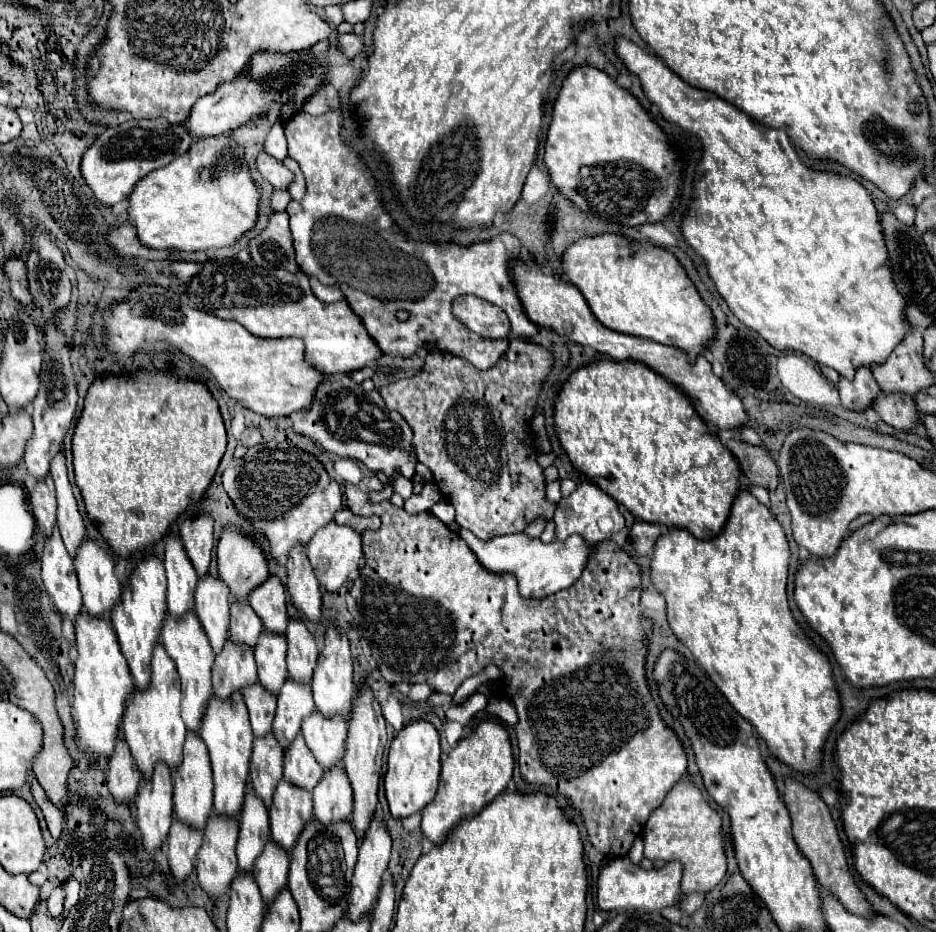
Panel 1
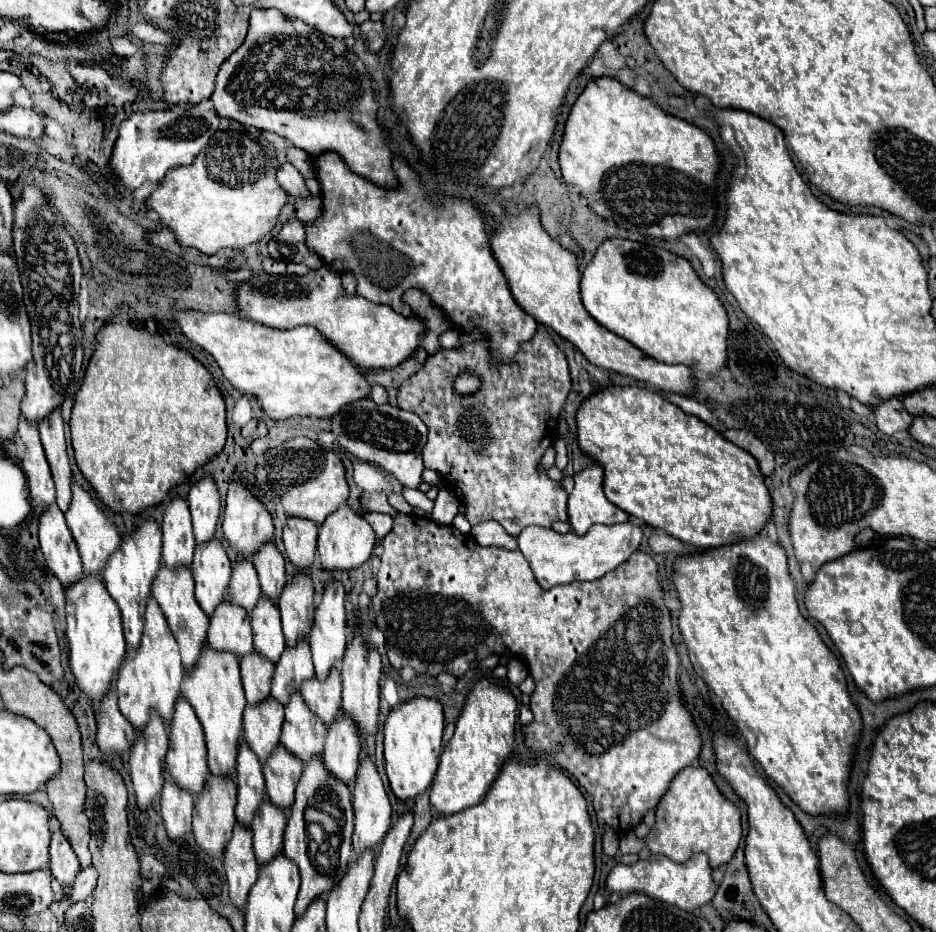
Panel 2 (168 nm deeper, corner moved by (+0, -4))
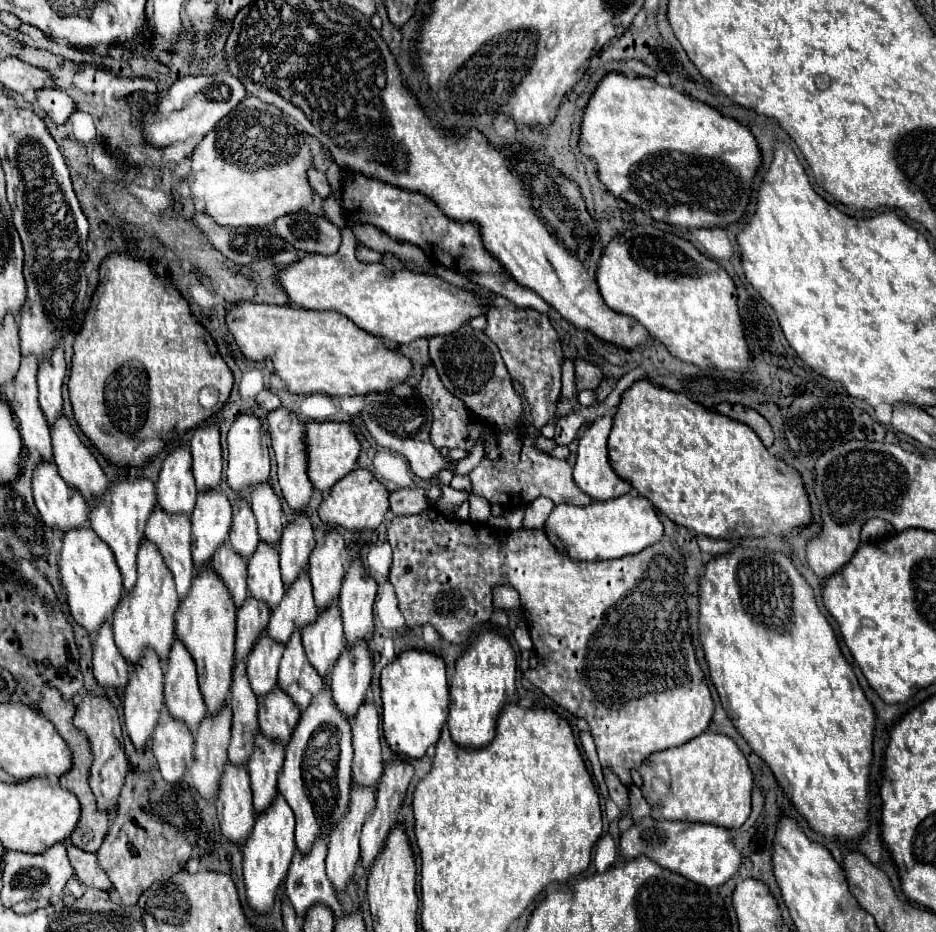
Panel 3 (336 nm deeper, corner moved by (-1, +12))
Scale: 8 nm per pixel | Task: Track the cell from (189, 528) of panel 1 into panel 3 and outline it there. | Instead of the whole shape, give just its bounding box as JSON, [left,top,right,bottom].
[190,424,222,490]

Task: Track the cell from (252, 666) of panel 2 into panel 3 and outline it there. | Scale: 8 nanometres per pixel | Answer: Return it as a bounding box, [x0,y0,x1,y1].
[236,596,268,658]

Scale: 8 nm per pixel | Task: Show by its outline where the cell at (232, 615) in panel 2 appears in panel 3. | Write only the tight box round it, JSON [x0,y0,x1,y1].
[212,544,248,606]

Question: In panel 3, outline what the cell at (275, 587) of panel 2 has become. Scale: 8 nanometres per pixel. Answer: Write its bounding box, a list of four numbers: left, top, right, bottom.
[250,482,282,548]

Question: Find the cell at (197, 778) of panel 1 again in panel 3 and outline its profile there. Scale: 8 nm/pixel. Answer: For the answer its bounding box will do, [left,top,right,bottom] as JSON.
[164,640,208,734]

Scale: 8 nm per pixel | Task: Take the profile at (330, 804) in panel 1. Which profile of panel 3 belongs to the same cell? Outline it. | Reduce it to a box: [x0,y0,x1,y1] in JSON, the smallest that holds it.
[330,648,374,718]

